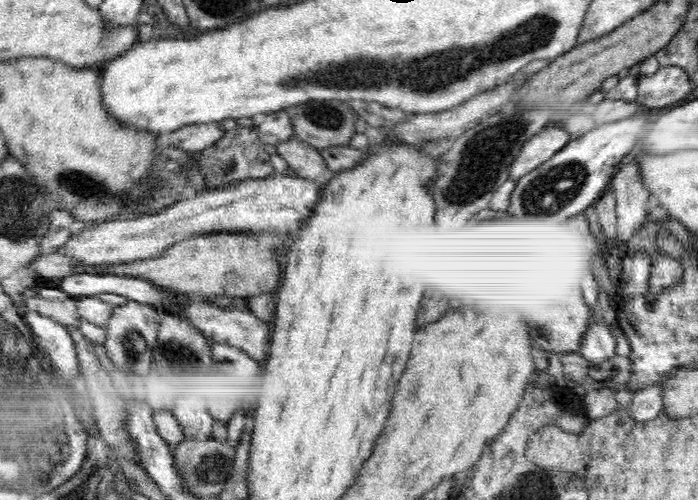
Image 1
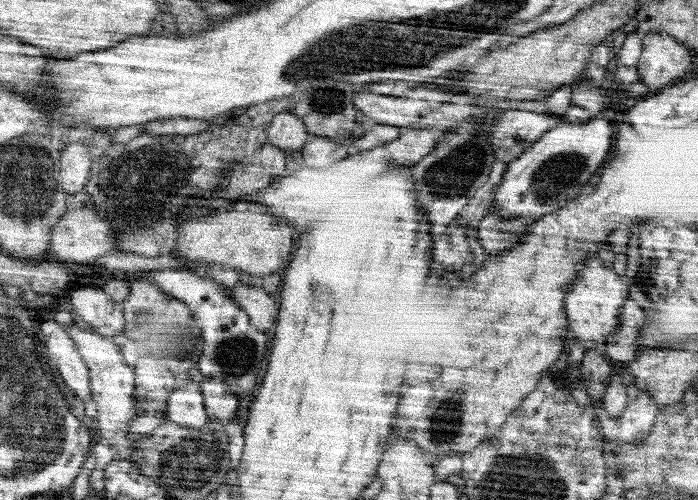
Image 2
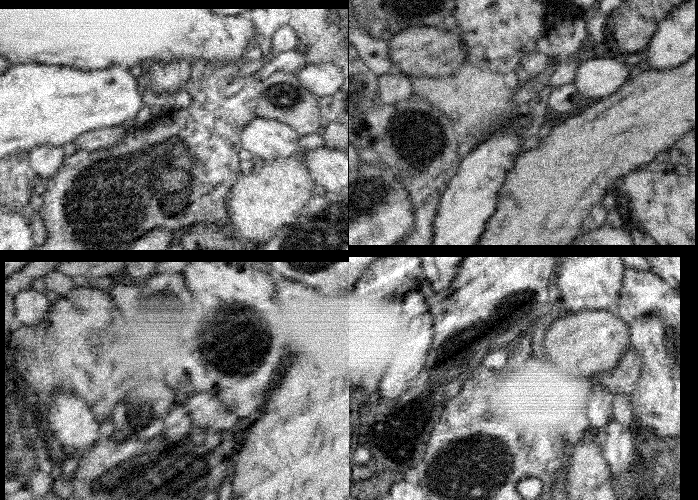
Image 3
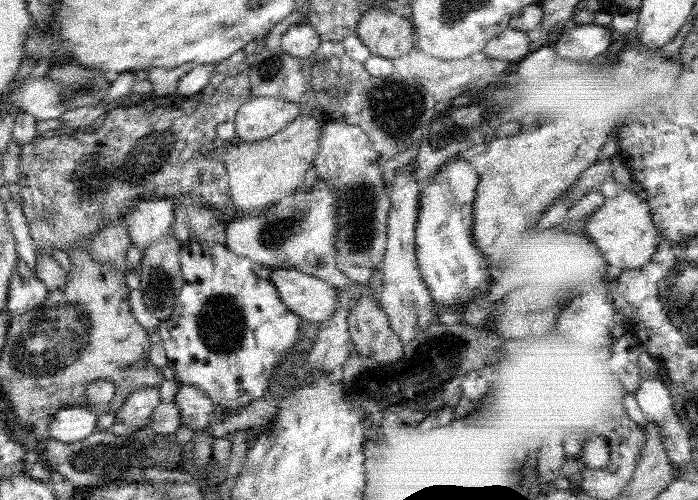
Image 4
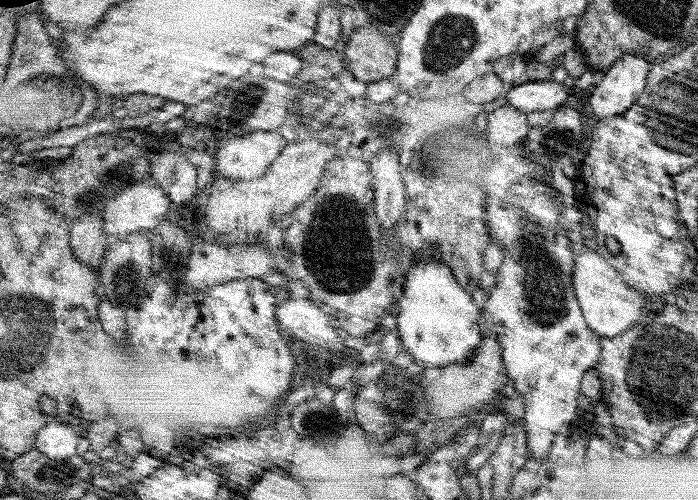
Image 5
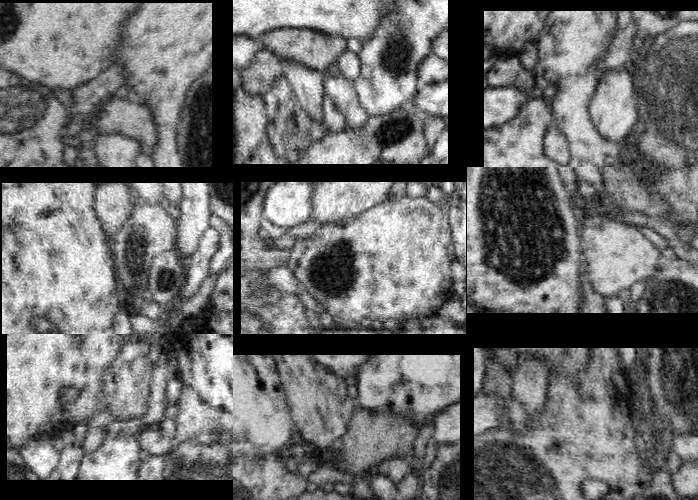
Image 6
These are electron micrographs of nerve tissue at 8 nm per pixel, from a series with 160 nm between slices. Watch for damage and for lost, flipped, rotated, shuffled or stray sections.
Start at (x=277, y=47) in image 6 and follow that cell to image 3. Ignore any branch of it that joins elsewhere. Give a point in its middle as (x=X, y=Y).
(x=426, y=51)

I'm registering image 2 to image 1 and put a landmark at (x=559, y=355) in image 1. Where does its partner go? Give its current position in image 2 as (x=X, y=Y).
(x=572, y=334)

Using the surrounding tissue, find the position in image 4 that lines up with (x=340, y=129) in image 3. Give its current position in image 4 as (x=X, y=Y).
(x=324, y=99)

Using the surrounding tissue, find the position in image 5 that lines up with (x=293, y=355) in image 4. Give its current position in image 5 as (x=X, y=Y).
(x=259, y=386)

